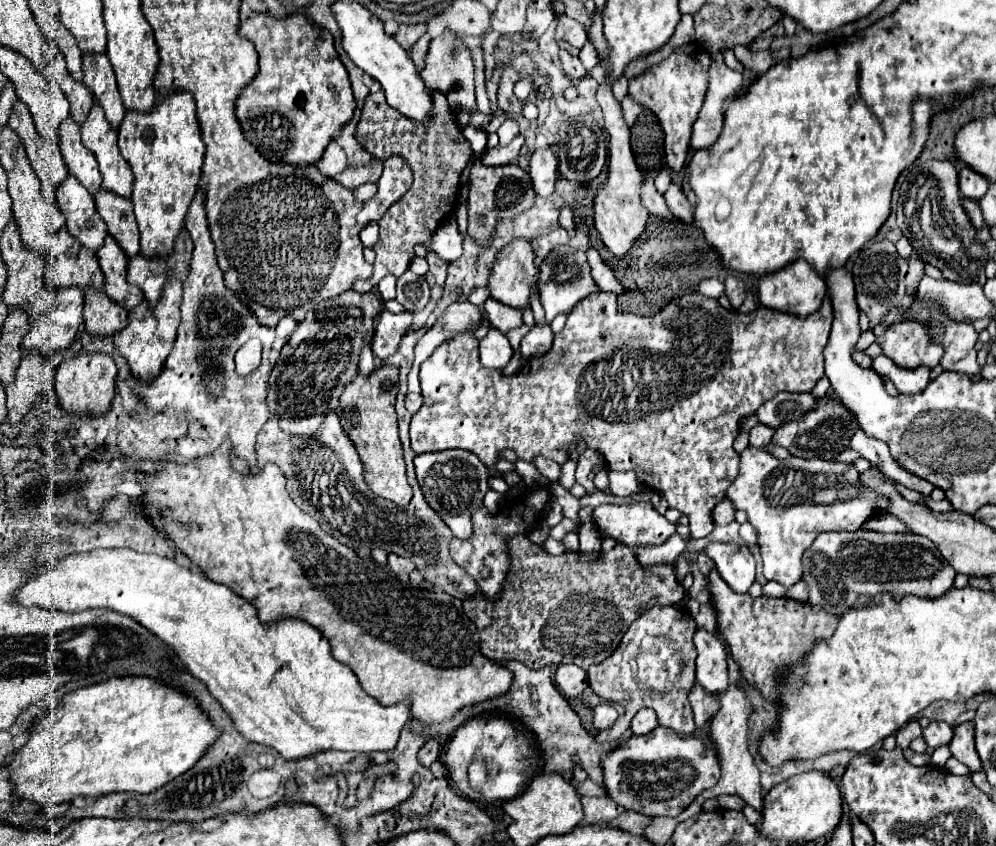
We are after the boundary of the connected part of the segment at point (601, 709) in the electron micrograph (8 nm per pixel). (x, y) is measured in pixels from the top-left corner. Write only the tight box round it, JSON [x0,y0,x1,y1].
[594,704,618,730]

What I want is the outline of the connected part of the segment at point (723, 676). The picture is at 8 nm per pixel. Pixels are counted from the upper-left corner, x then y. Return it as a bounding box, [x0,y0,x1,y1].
[694,628,728,692]

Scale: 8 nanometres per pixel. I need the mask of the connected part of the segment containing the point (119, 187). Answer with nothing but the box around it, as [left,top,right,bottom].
[80,104,134,198]

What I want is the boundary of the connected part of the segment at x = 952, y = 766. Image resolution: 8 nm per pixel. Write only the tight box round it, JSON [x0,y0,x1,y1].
[944,758,972,776]

